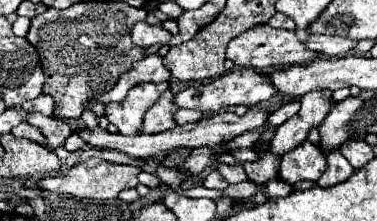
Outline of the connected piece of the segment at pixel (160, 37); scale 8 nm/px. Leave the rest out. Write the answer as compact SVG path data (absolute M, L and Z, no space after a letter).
M144 21L136 23L132 27L130 35L132 35L132 43L138 45L138 47L150 47L150 45L156 45L156 43L166 45L172 39L172 33L166 31L164 27L160 27L160 25L148 25Z

